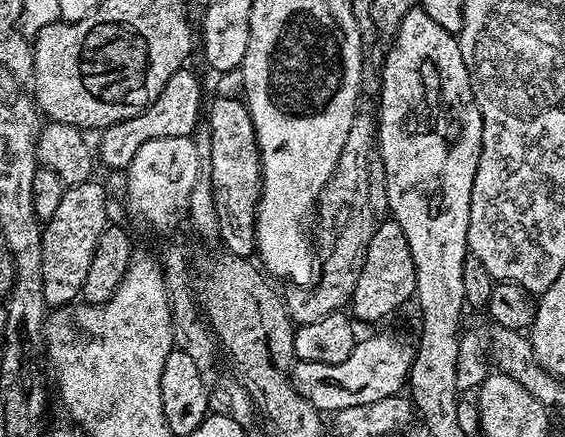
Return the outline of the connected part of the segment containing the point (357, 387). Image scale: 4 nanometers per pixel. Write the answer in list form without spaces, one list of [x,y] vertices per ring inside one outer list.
[[[370,335],[367,339],[359,338],[354,344],[352,354],[340,365],[324,365],[316,361],[298,361],[293,364],[290,380],[303,397],[316,410],[333,413],[340,409],[349,409],[352,405],[368,405],[372,401],[380,401],[389,395],[399,394],[407,386],[410,378],[411,344],[406,344],[398,335]]]

